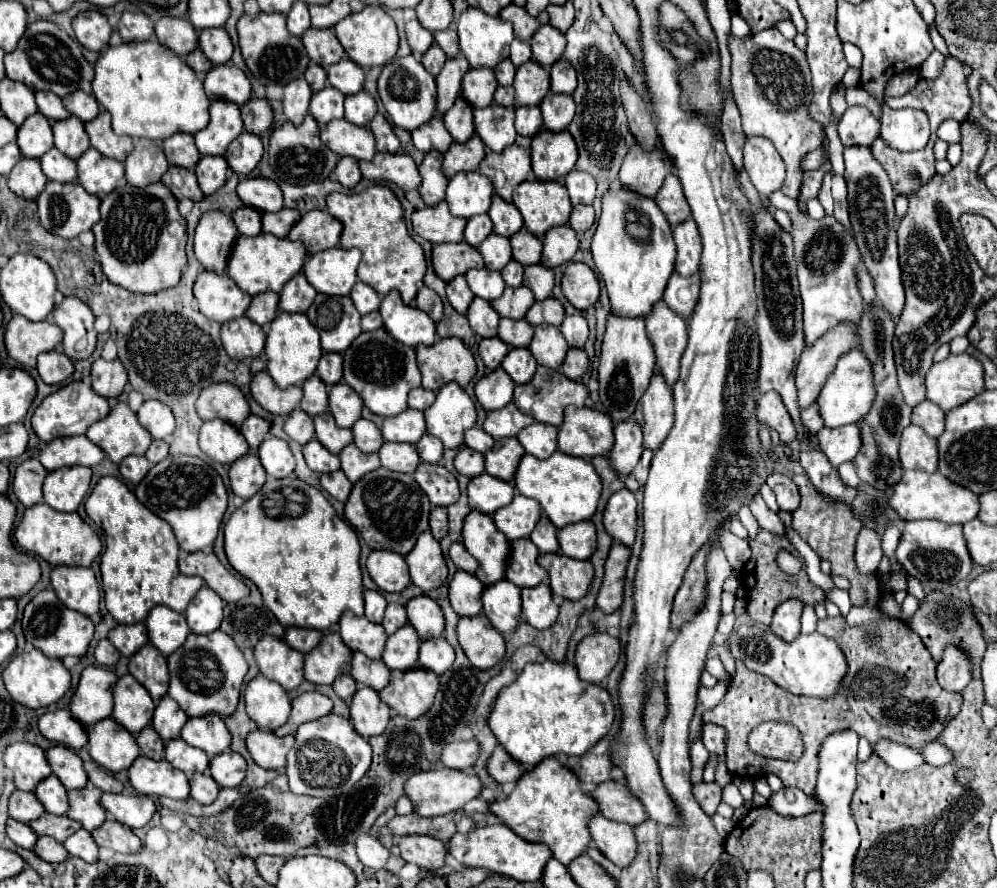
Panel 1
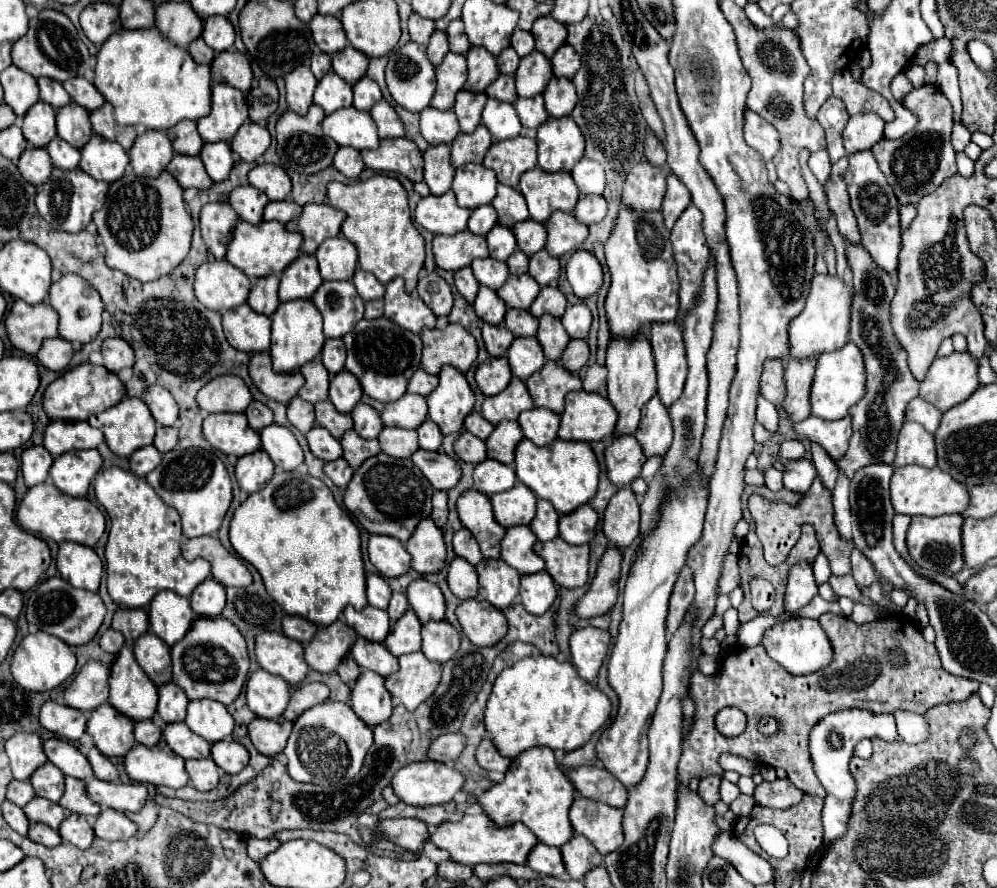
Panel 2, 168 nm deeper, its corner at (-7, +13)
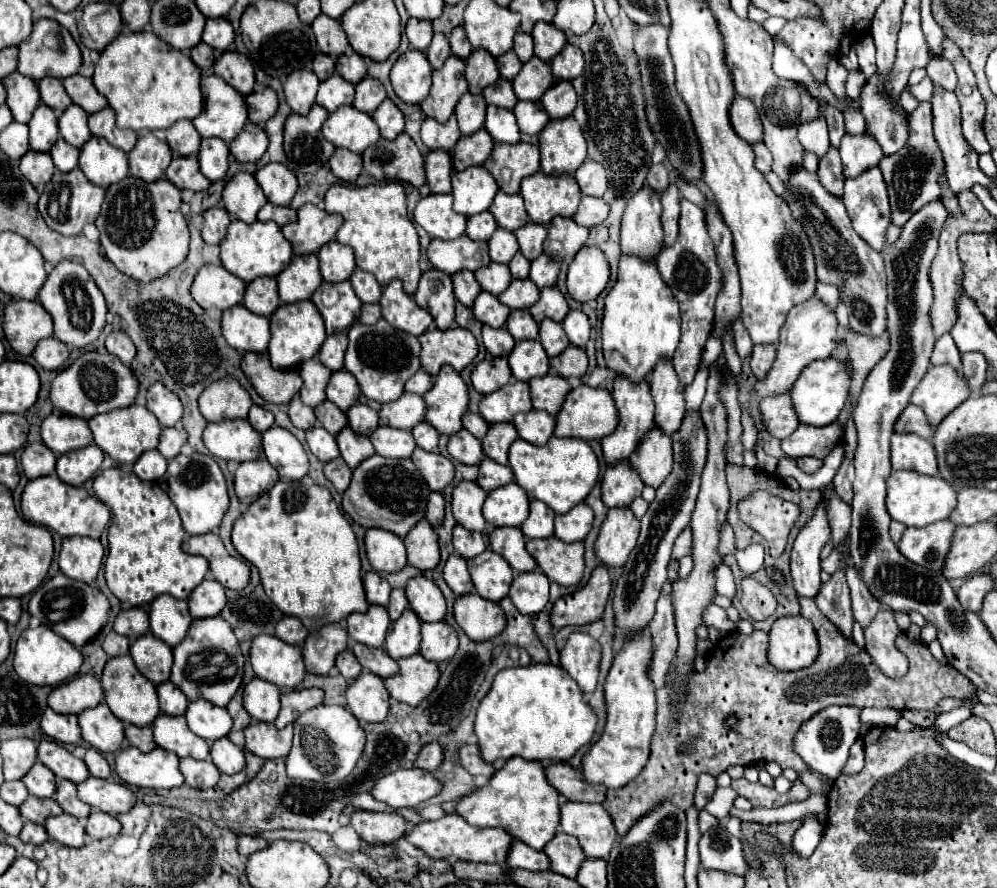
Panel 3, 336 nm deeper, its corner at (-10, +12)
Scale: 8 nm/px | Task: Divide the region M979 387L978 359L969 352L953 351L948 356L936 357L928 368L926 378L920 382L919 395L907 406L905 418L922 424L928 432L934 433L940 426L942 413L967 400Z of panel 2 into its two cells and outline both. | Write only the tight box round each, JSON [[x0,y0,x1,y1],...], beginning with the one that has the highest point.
[[919,351,980,413],[905,395,942,433]]

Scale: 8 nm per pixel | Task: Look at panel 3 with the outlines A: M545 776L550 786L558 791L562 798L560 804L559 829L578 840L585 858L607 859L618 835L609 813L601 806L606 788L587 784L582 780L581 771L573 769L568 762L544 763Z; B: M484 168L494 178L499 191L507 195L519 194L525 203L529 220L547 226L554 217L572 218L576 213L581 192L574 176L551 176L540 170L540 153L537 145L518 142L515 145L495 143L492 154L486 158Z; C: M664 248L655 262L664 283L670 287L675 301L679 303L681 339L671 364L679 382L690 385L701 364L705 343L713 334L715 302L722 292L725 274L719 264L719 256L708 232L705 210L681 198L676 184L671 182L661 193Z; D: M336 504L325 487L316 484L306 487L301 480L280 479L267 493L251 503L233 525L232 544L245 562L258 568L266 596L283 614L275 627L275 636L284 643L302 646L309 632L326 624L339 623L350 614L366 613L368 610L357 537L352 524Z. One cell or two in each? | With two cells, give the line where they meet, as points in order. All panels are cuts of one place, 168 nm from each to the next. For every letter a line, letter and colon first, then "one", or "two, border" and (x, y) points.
A: two, border (562, 801), (567, 799), (570, 801), (600, 804)
B: two, border (541, 170), (526, 176), (520, 182), (519, 193)
C: two, border (681, 198), (679, 200), (677, 236), (672, 244), (665, 246)
D: two, border (283, 616), (293, 616), (308, 632)

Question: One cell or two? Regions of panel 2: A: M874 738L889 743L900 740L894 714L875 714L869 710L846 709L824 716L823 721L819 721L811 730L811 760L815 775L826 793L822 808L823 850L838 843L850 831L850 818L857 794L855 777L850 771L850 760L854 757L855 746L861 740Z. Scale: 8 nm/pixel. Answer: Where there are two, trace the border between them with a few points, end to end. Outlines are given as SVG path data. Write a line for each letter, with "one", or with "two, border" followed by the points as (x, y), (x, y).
A: one

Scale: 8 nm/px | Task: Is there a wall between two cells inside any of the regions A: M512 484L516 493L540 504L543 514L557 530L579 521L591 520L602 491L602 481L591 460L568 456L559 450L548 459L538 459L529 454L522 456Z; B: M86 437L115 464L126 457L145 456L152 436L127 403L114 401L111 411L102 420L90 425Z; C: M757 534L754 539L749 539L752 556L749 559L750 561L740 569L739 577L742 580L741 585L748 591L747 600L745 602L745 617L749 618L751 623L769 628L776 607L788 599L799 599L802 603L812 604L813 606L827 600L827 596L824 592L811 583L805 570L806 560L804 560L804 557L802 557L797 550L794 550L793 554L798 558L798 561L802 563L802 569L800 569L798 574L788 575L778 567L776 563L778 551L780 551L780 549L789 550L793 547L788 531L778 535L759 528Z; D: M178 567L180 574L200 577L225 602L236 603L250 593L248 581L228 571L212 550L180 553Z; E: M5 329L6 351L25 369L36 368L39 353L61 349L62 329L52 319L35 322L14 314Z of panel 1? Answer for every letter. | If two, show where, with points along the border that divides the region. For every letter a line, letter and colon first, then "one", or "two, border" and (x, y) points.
A: one
B: one
C: one
D: one
E: one

